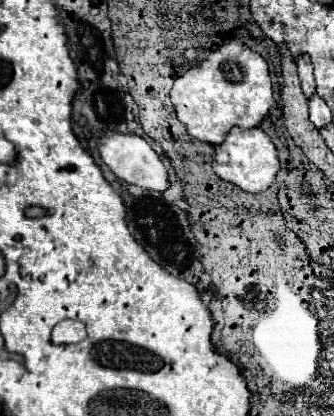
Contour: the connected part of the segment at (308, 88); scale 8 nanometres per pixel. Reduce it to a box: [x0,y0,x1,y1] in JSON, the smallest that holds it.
[298,55,316,99]

